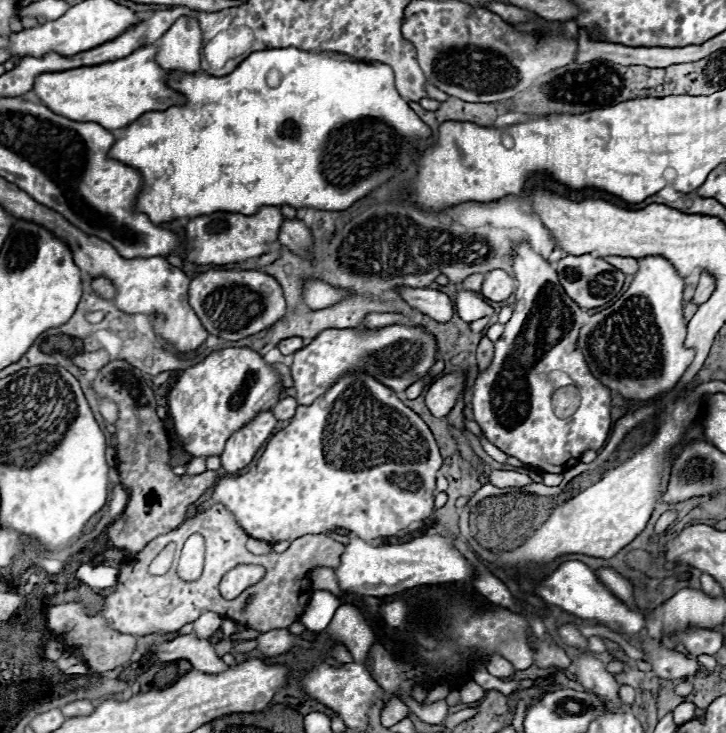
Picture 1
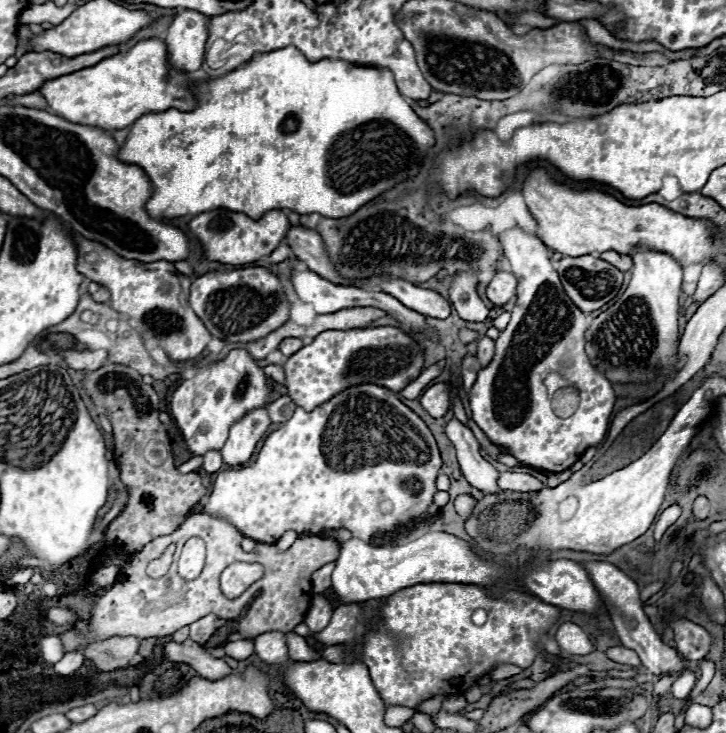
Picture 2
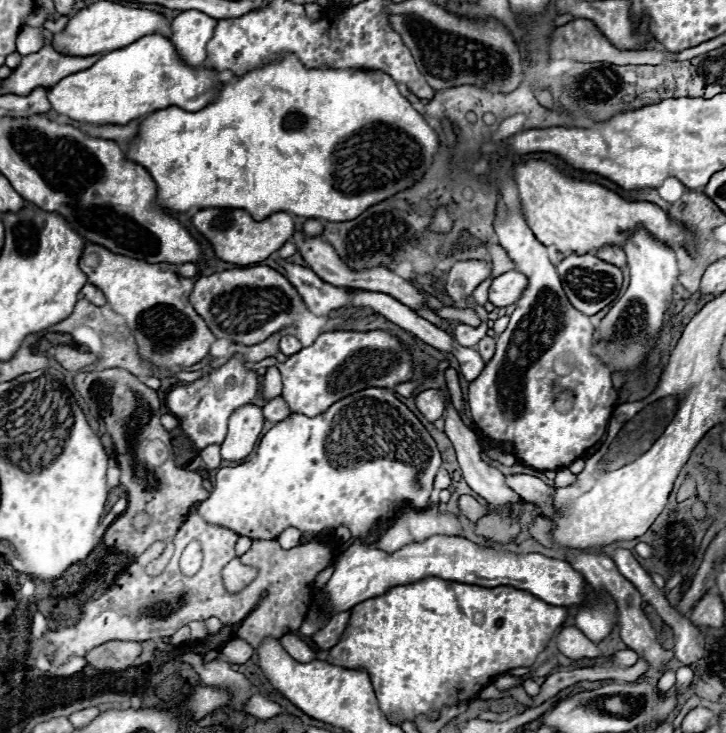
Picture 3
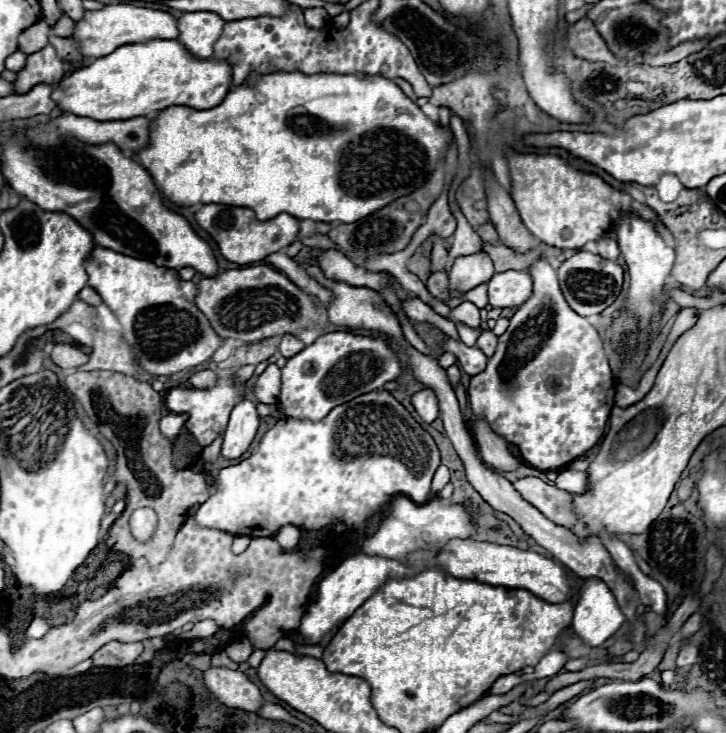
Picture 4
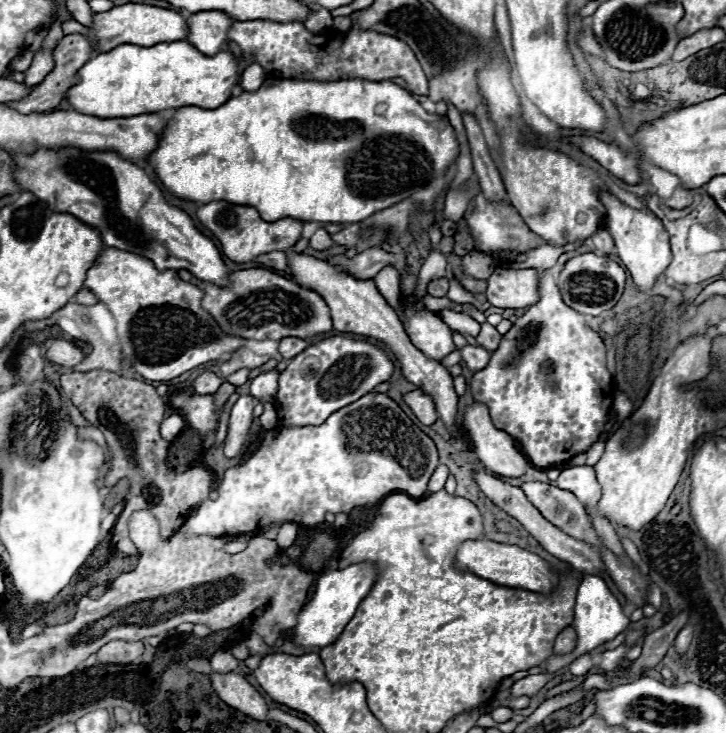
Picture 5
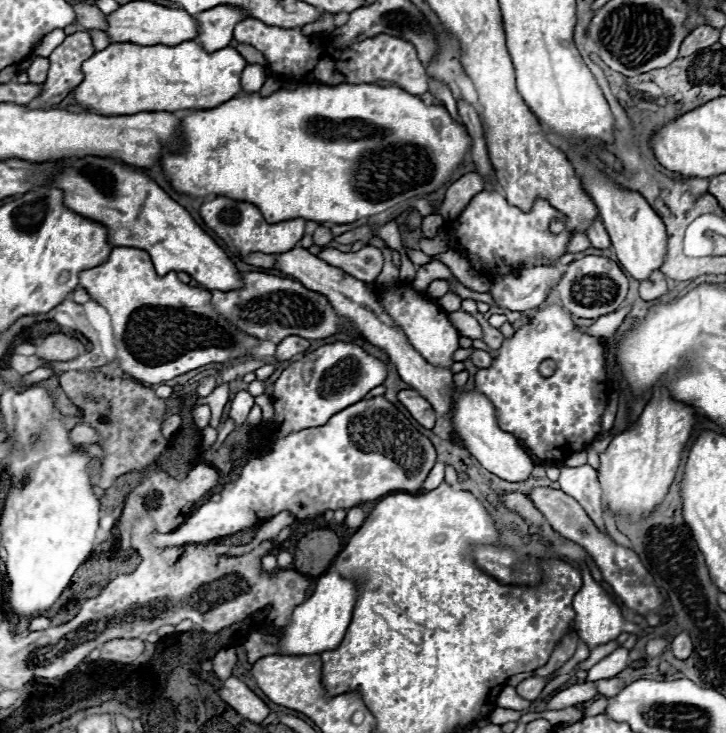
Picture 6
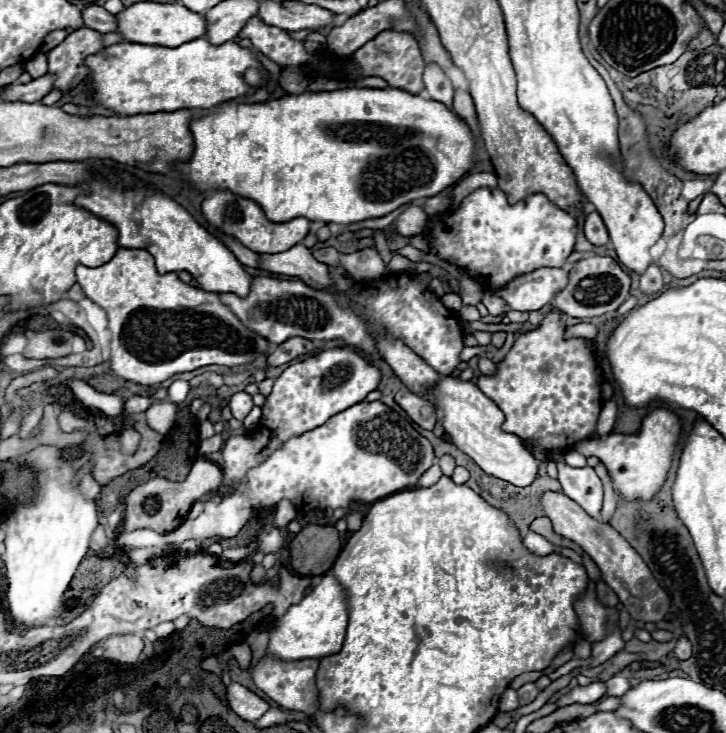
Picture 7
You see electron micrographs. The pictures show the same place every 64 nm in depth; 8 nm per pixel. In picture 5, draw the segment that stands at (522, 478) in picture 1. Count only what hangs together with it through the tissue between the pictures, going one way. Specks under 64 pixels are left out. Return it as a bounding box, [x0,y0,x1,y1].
[520,482,600,544]

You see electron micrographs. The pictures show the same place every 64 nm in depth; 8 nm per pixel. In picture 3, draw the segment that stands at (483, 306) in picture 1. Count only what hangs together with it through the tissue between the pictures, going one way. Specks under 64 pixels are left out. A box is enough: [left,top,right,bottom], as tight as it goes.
[446,260,490,320]

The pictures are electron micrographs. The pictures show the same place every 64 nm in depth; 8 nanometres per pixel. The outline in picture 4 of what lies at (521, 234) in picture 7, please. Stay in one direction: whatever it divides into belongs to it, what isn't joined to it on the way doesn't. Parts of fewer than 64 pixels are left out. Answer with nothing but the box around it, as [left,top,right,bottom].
[478,222,500,244]

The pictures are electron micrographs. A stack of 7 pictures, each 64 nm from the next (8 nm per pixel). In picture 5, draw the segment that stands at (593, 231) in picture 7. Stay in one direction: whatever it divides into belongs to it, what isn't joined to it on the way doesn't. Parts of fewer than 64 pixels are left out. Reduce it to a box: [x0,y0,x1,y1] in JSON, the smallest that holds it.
[592,228,616,254]

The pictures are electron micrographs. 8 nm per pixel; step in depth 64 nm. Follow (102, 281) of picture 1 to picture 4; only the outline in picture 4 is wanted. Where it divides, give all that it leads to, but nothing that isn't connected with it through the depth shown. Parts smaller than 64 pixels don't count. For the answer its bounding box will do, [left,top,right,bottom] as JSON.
[78,286,102,306]

